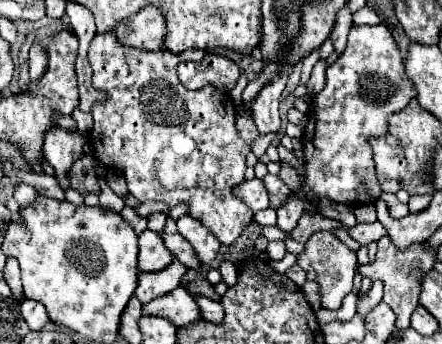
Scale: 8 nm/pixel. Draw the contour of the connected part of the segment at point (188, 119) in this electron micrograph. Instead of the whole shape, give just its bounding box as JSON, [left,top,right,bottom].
[89,32,253,244]

